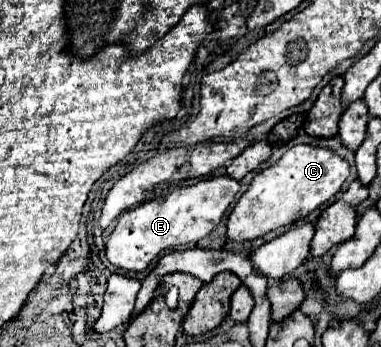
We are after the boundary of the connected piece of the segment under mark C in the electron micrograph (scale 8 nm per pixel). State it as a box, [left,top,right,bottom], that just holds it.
[228,143,348,241]

